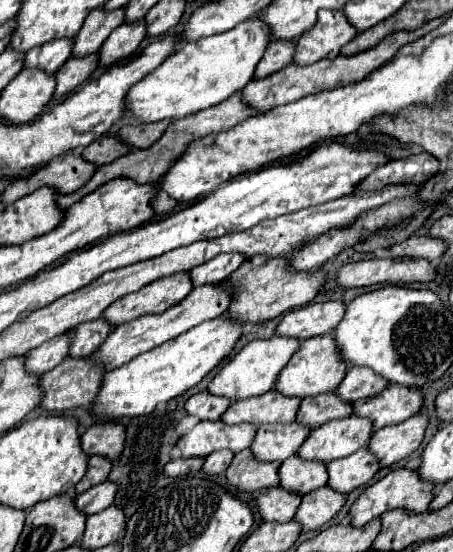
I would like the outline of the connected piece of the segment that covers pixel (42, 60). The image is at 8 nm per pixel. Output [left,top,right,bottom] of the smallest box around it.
[23,40,71,74]

